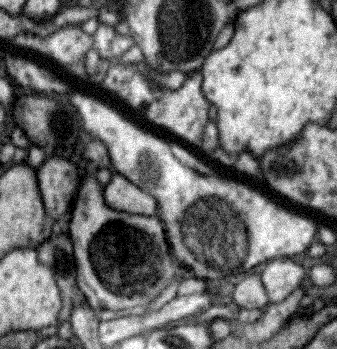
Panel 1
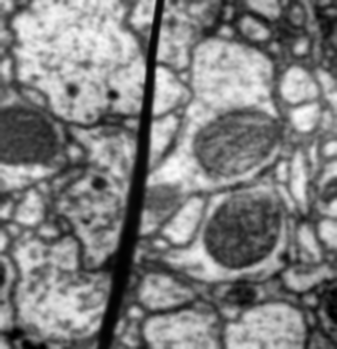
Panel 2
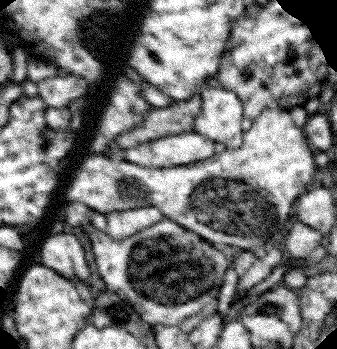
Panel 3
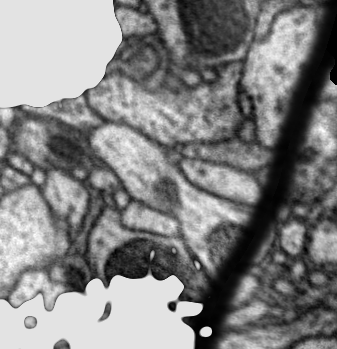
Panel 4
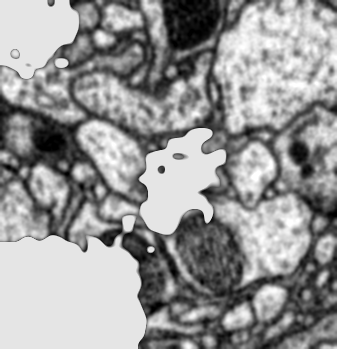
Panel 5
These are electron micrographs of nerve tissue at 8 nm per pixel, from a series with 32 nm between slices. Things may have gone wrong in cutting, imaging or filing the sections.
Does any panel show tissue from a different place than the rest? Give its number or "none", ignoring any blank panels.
none

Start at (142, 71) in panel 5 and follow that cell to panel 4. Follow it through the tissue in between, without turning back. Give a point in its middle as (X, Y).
(155, 81)

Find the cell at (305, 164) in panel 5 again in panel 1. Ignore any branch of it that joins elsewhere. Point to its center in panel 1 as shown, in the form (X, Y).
(322, 182)

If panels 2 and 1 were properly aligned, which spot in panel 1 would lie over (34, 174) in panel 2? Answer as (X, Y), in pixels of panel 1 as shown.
(147, 44)

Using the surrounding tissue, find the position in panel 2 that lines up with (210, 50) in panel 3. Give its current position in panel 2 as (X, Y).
(131, 55)

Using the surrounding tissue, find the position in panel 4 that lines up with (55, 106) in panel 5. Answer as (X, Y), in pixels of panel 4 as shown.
(71, 111)

